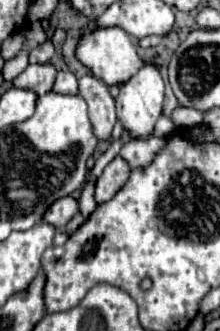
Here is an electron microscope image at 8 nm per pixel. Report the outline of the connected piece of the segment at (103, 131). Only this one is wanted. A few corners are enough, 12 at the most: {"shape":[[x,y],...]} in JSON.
{"shape":[[80,77],[78,95],[100,141],[110,139],[116,103],[108,87]]}

